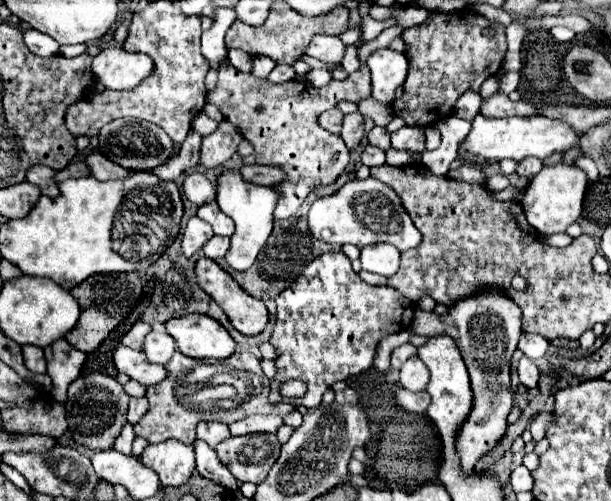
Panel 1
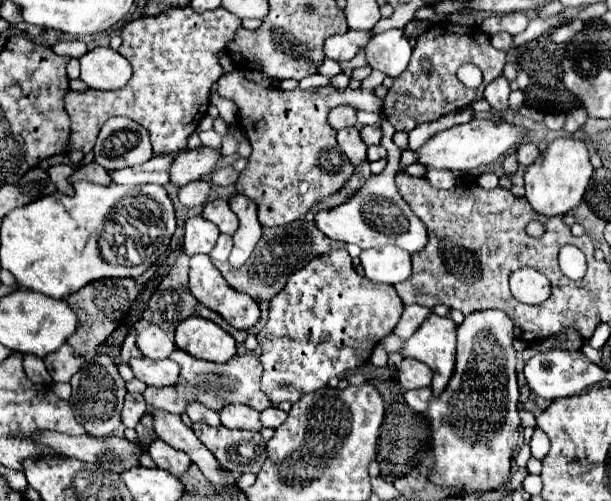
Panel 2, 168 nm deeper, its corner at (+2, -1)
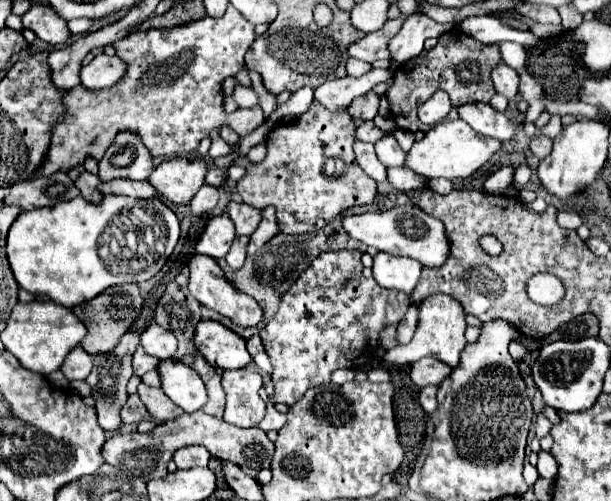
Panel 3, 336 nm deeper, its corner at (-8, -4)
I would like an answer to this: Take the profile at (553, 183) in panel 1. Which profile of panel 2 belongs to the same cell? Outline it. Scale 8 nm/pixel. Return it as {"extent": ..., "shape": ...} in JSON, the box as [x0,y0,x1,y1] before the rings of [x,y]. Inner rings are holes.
{"extent":[525,137,593,217],"shape":[[[573,137],[555,139],[545,153],[535,161],[525,173],[525,199],[531,203],[535,213],[543,217],[565,215],[575,209],[589,185],[593,167],[589,163],[589,153],[585,141]]]}

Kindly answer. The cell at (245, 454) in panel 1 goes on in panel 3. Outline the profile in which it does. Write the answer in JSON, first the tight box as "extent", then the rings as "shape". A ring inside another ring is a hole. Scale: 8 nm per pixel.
{"extent":[103,410,273,482],"shape":[[[197,410],[193,414],[185,412],[175,420],[161,422],[155,426],[155,430],[147,434],[135,432],[135,434],[111,436],[103,446],[103,456],[111,466],[119,468],[121,472],[147,482],[151,478],[163,478],[167,474],[167,464],[173,458],[175,450],[191,444],[205,446],[213,456],[237,464],[251,476],[257,476],[261,468],[269,468],[273,458],[273,442],[261,428],[235,428],[221,418],[205,414],[203,410]]]}

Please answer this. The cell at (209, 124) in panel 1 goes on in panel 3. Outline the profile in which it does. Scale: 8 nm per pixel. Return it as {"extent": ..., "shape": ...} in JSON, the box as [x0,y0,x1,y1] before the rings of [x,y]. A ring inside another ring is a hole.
{"extent":[209,138,233,158],"shape":[[[217,138],[211,142],[211,150],[209,150],[209,156],[211,158],[219,158],[219,156],[229,156],[233,152],[233,148],[223,140],[223,138]]]}

